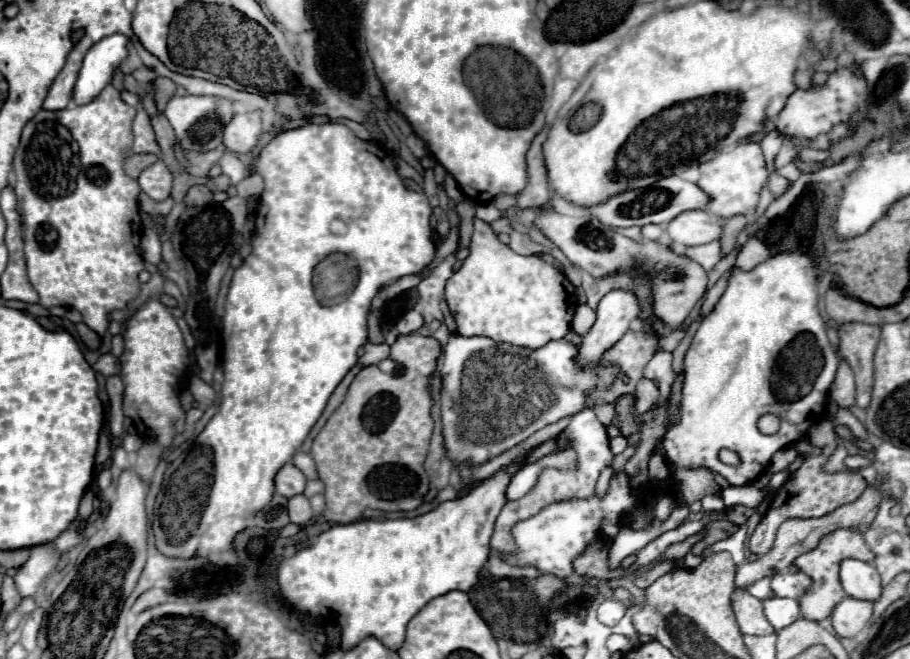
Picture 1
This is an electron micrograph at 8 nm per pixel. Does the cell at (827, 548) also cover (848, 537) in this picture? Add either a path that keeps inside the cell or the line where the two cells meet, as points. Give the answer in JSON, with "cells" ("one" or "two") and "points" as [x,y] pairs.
{"cells":"one","points":[[837,545]]}

